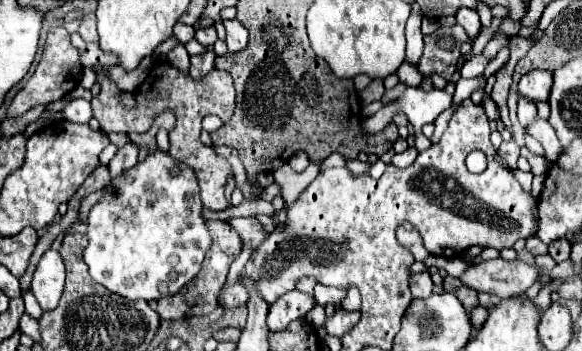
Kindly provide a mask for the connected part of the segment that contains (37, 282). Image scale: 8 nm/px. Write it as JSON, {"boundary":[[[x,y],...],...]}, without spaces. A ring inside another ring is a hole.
{"boundary":[[[47,249],[35,269],[31,293],[43,311],[53,311],[59,303],[65,283],[65,265],[57,249]]]}

